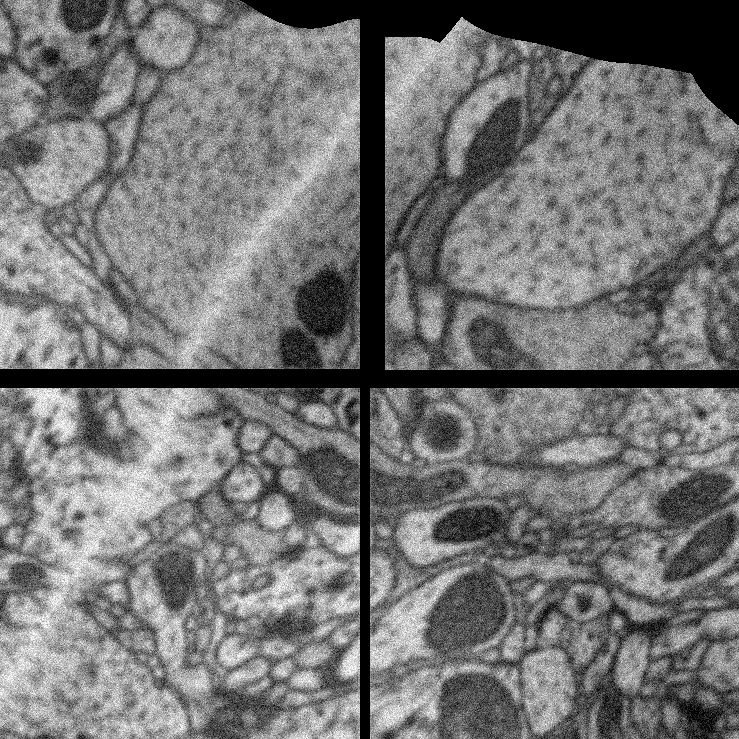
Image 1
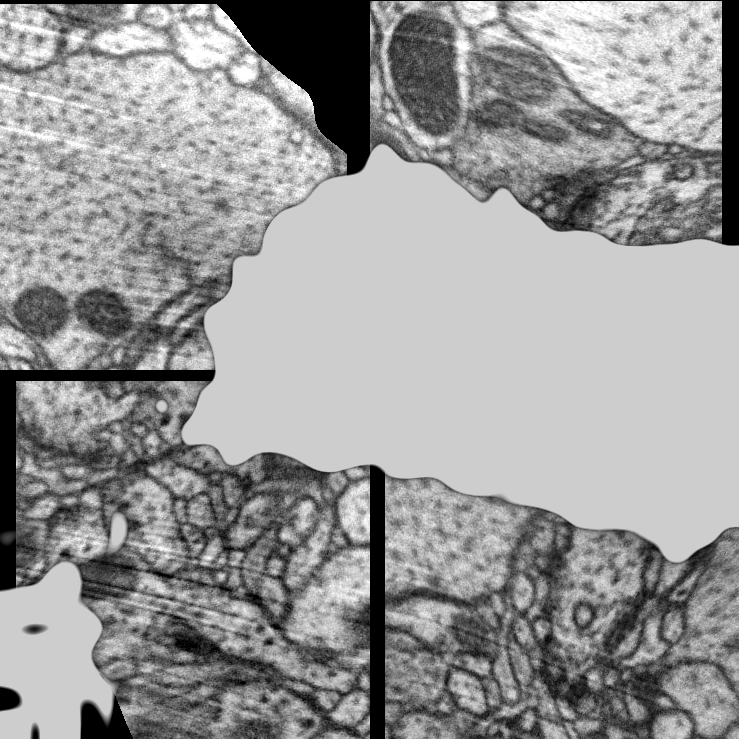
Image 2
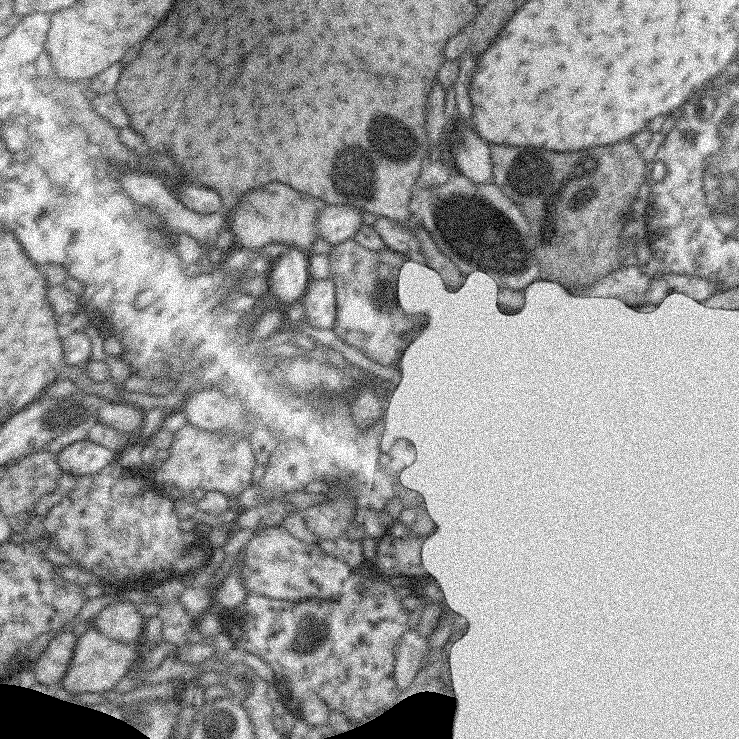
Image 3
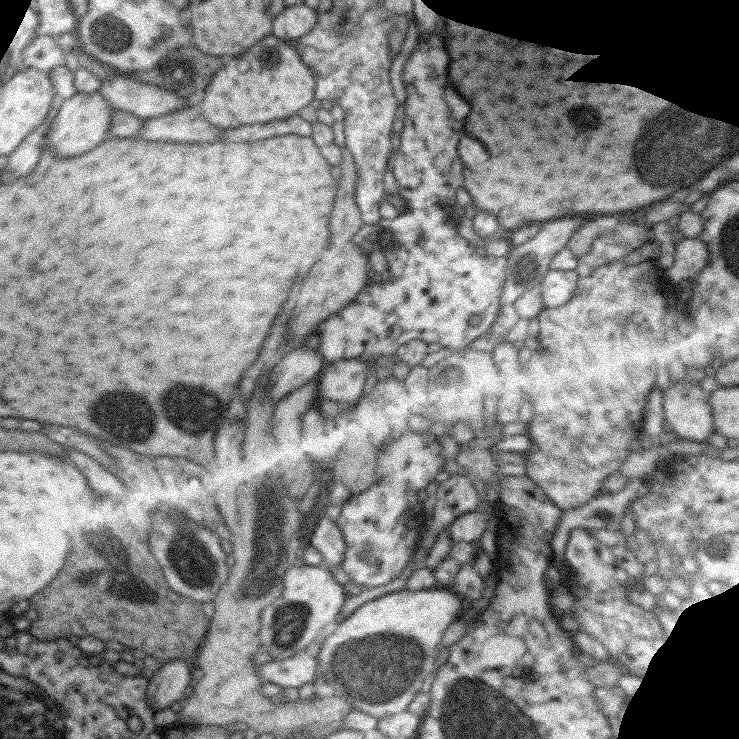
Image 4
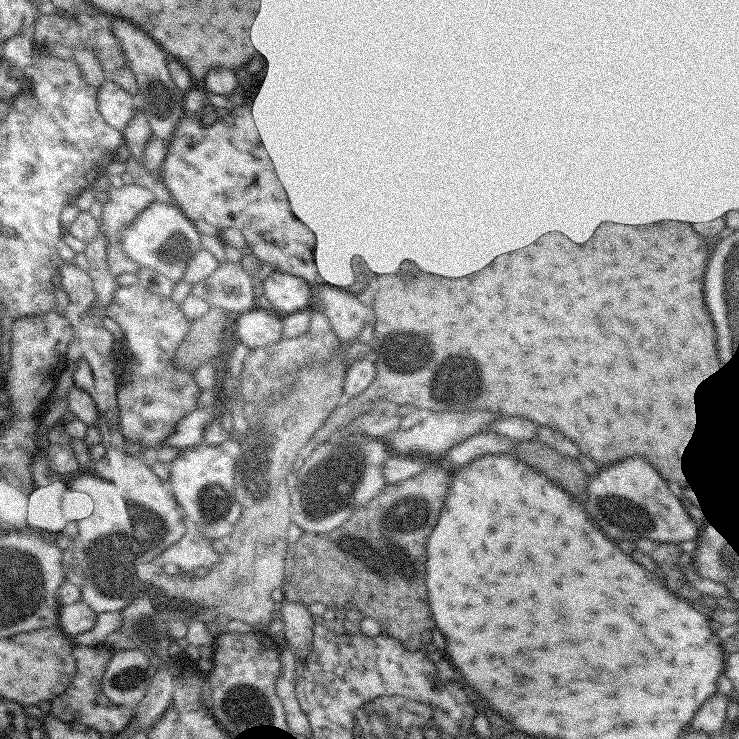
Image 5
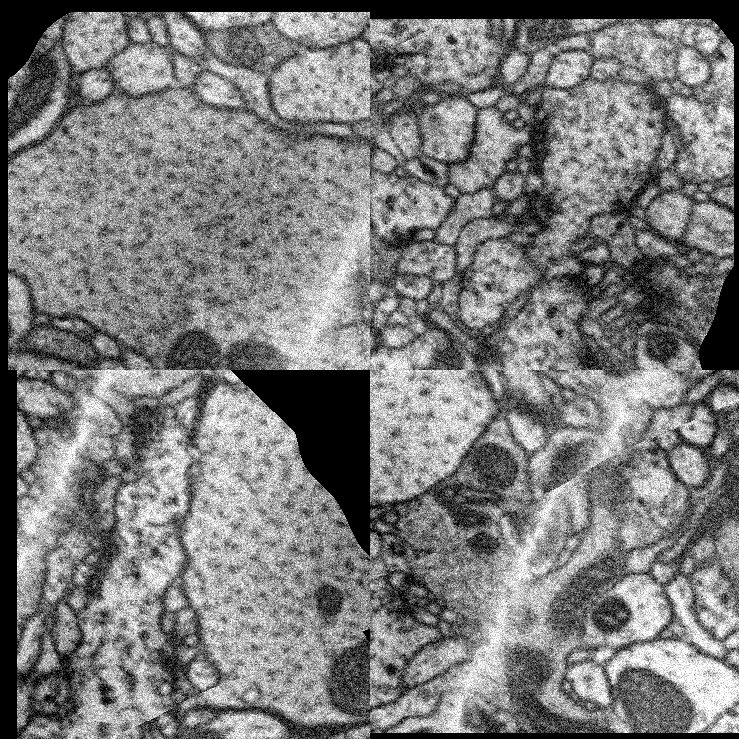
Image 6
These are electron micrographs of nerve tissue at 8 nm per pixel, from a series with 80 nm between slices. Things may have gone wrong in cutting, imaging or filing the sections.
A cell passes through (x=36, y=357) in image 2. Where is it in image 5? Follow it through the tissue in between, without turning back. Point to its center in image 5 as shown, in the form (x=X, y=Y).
(x=349, y=316)

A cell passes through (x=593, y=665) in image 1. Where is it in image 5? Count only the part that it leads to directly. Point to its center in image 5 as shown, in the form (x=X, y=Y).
(x=75, y=738)

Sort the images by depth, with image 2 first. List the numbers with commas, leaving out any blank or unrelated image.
2, 3, 6, 5, 4, 1

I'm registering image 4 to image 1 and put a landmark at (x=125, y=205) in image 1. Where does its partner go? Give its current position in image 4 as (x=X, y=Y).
(x=266, y=155)

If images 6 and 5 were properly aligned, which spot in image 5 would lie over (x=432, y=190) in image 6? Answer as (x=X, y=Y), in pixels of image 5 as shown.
(x=138, y=291)

